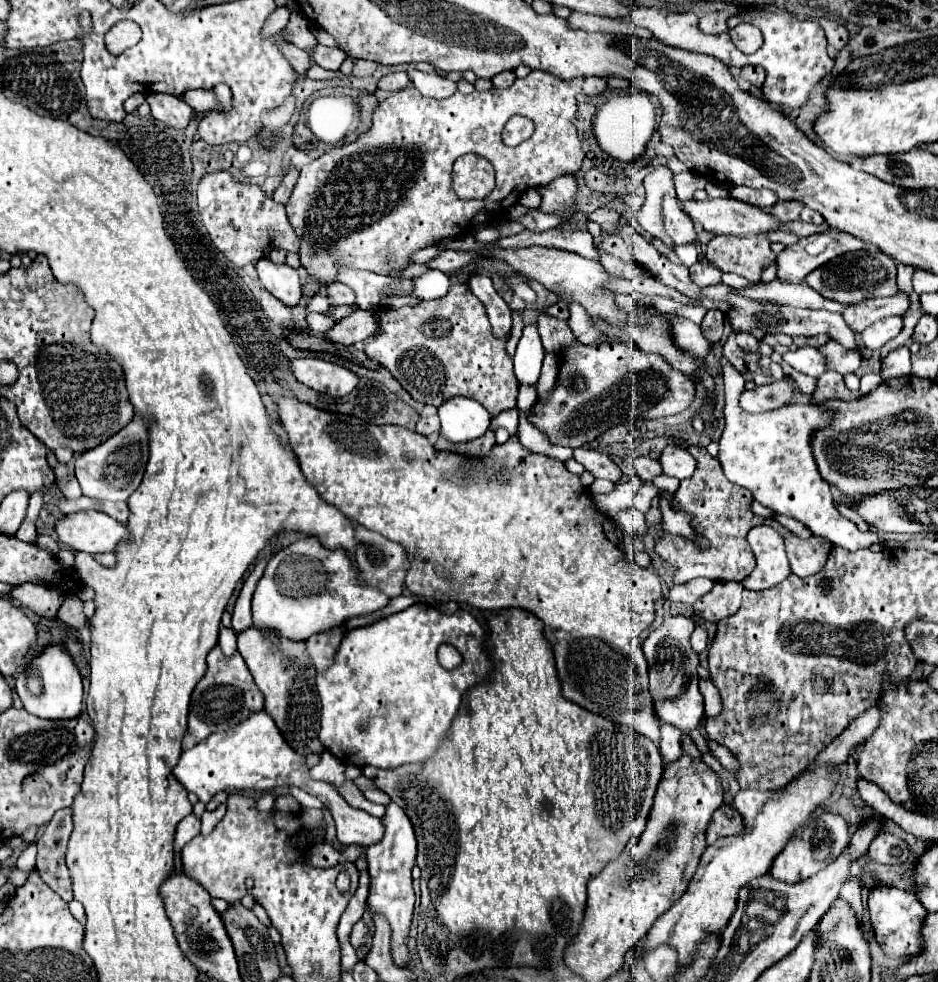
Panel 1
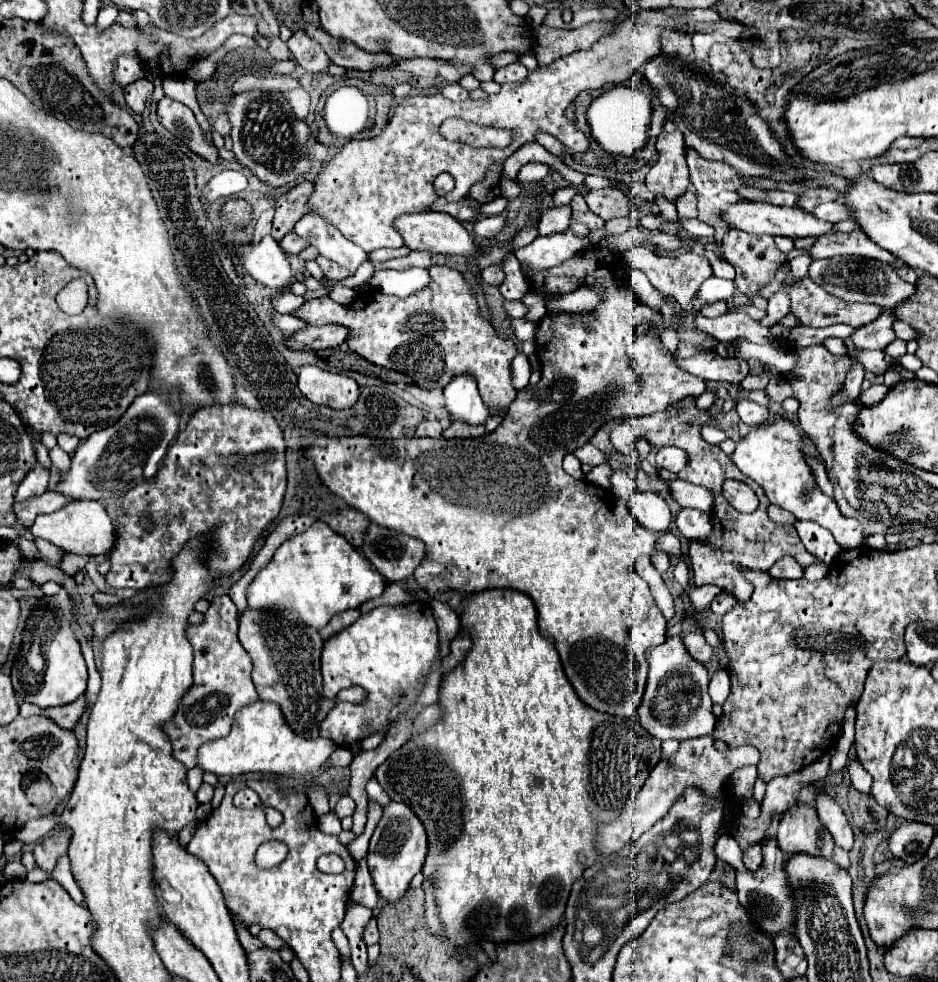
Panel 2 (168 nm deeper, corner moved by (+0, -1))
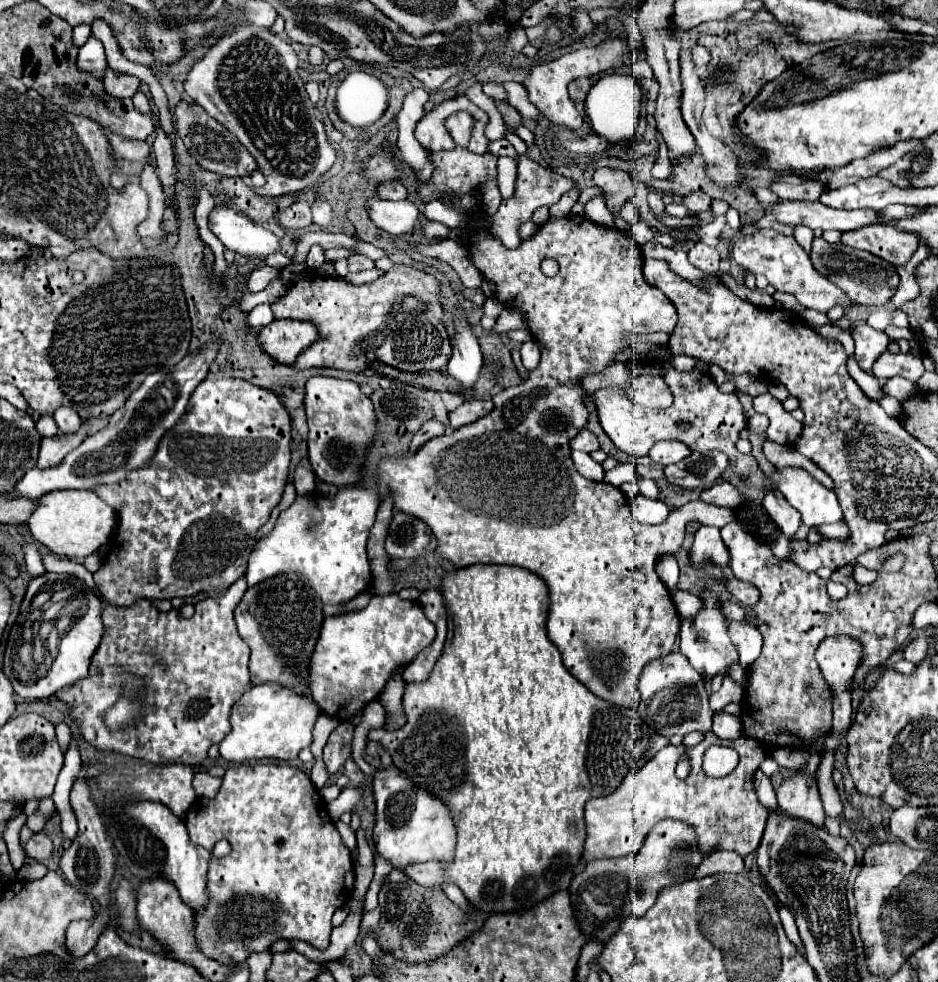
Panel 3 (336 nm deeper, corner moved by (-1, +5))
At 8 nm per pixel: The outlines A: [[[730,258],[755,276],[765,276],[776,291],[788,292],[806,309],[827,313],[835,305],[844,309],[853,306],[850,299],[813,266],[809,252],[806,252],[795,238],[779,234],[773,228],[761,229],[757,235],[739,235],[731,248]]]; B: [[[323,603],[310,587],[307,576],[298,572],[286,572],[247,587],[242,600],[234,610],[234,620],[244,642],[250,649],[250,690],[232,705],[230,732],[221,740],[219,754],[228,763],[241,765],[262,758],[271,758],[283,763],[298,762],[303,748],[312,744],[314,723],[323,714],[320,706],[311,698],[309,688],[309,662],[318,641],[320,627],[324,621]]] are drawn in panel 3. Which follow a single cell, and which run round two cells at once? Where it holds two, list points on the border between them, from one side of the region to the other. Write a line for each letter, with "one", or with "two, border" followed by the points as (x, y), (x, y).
A: one
B: two, border (253, 685), (274, 681), (289, 687), (297, 693), (310, 697)

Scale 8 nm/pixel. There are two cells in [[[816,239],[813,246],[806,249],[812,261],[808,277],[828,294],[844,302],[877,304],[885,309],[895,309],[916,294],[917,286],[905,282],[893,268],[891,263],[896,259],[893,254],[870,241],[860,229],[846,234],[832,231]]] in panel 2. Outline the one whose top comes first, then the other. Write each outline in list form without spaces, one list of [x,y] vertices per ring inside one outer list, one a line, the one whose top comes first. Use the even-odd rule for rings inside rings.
[[[860,229],[851,232],[835,232],[816,237],[815,243],[807,248],[811,261],[827,259],[835,256],[861,256],[874,260],[892,263],[896,259],[893,254],[881,249],[875,242],[870,241]]]
[[[835,256],[814,260],[808,266],[808,277],[844,302],[877,304],[885,309],[895,309],[901,302],[910,301],[917,292],[917,286],[900,278],[891,263],[869,257]]]

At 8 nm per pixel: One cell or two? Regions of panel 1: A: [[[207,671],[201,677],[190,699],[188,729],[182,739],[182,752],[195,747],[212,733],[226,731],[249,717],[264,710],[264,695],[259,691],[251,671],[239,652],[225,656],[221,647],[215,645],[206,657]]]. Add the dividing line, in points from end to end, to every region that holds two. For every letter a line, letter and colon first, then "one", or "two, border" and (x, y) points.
A: one

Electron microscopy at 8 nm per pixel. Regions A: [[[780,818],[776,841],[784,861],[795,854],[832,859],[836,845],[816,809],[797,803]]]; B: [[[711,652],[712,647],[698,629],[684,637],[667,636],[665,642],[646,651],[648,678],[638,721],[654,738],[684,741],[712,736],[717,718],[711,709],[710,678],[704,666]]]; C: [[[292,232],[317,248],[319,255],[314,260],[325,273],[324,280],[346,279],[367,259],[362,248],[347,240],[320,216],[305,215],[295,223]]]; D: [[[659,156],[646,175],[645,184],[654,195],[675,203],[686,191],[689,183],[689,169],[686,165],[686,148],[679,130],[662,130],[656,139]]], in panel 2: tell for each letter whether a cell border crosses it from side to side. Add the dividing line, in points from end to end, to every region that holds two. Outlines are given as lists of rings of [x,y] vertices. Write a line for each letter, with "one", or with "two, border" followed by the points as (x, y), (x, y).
A: one
B: two, border (683, 637), (682, 643), (686, 649), (698, 661), (704, 664)
C: two, border (319, 254), (321, 253), (336, 262), (349, 275)
D: one

